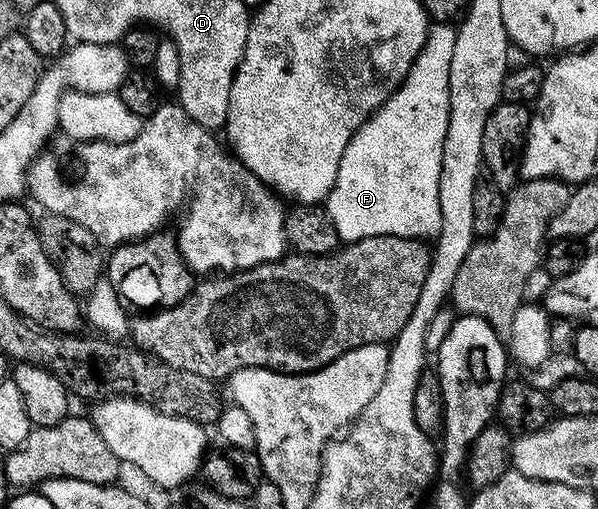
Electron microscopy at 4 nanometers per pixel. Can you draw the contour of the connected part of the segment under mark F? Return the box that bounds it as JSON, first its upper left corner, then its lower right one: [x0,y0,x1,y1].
[326,23,456,242]

